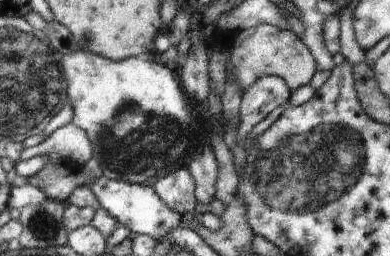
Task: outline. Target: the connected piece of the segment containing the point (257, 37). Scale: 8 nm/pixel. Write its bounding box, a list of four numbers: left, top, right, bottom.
[226,23,317,93]

